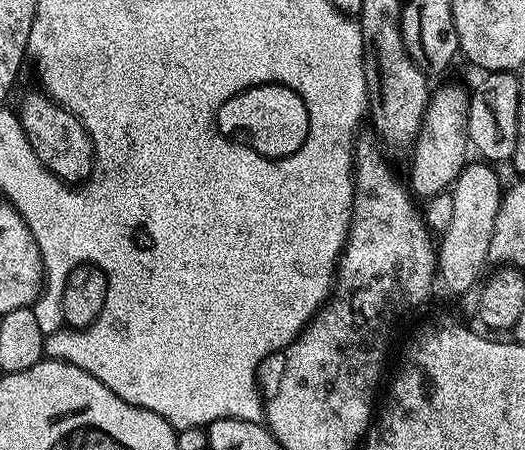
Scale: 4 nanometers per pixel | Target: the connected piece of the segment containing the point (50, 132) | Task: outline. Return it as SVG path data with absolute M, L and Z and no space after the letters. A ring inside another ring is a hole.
M46 94L31 95L23 103L23 108L18 108L19 120L23 122L25 133L29 137L29 145L33 145L33 153L48 167L57 178L68 185L82 185L91 177L91 170L95 167L95 150L91 144L91 138L87 130L81 125L81 121L73 113L69 113L57 103L52 103Z

